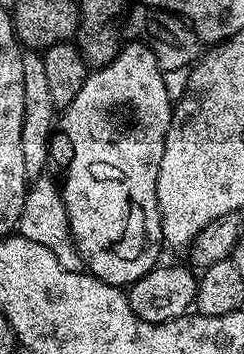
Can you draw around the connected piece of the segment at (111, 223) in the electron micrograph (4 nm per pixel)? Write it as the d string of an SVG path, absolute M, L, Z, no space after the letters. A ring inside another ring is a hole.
M140 43L122 44L120 53L111 63L94 68L86 77L83 87L79 87L79 95L71 99L66 109L60 110L55 121L55 128L52 137L49 138L49 155L61 169L65 169L65 182L60 182L61 198L67 207L67 219L71 227L71 235L75 247L79 251L84 268L92 273L94 277L105 281L109 285L128 287L134 281L138 281L143 275L157 268L162 260L161 249L163 250L163 238L161 236L161 212L159 211L159 199L157 198L157 180L159 179L159 167L163 159L163 149L167 143L167 131L171 127L173 118L174 102L170 101L166 84L163 83L163 70L155 59L155 55L149 50L148 45Z

